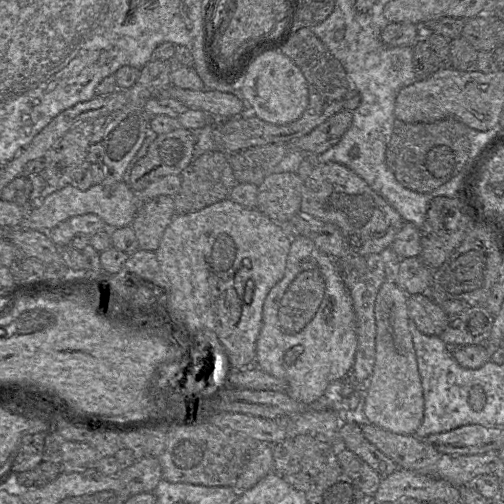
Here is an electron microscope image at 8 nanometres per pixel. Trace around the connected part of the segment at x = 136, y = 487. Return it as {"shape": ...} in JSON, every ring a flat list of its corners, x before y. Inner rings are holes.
{"shape":[[146,456,119,472,117,475,124,483,128,496,139,493,153,492,162,478,159,459]]}

